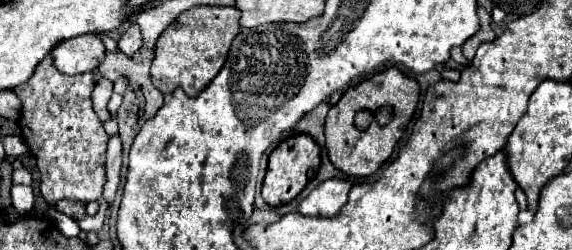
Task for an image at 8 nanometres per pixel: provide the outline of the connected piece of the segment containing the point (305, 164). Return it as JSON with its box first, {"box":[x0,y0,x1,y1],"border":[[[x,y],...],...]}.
{"box":[263,135,319,207],"border":[[[295,135],[287,141],[283,141],[269,157],[267,175],[263,181],[263,199],[271,207],[279,207],[283,203],[293,201],[305,185],[317,175],[319,169],[319,145],[309,135]]]}

